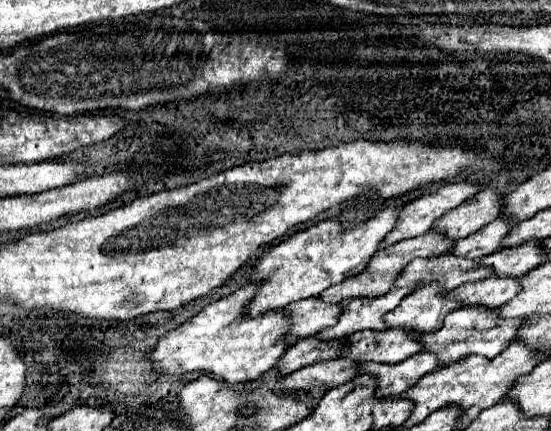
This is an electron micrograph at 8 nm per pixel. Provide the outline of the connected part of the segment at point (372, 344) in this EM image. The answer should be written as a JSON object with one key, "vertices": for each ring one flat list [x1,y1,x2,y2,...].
{"vertices":[[407,329,363,331,363,333,353,333,351,337,347,337,347,341,349,341,349,349,343,353,343,357,351,357,357,363,375,361,375,363,391,363,393,365,393,363,399,363,399,361,423,351,423,345,419,345,419,333,415,333,415,331,407,333]]}

